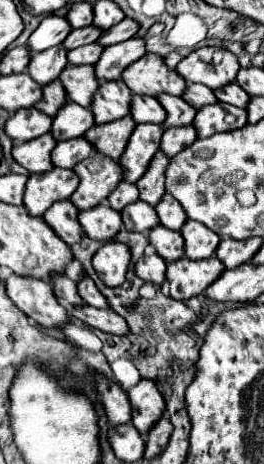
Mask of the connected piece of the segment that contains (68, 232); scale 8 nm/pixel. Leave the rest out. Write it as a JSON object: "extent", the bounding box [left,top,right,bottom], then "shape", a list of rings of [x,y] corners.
{"extent":[42,200,80,244],"shape":[[[64,200],[62,204],[54,204],[54,208],[48,208],[46,216],[42,216],[44,222],[68,244],[80,242],[80,224],[78,224],[78,210],[70,200]]]}

